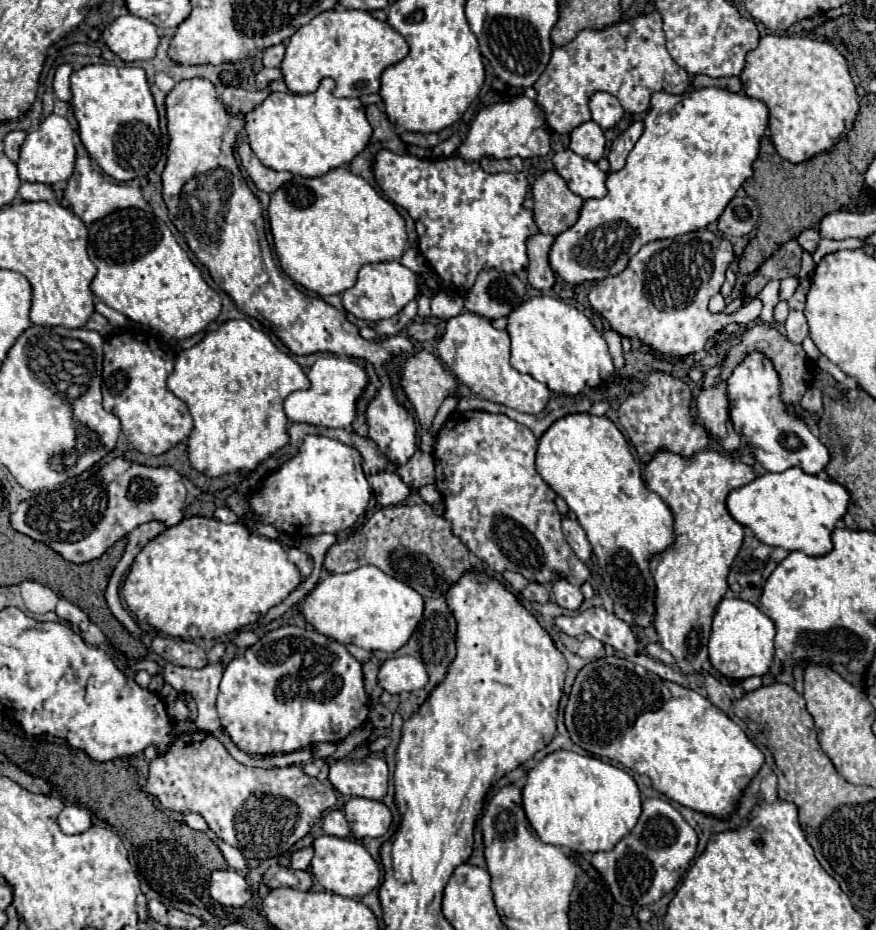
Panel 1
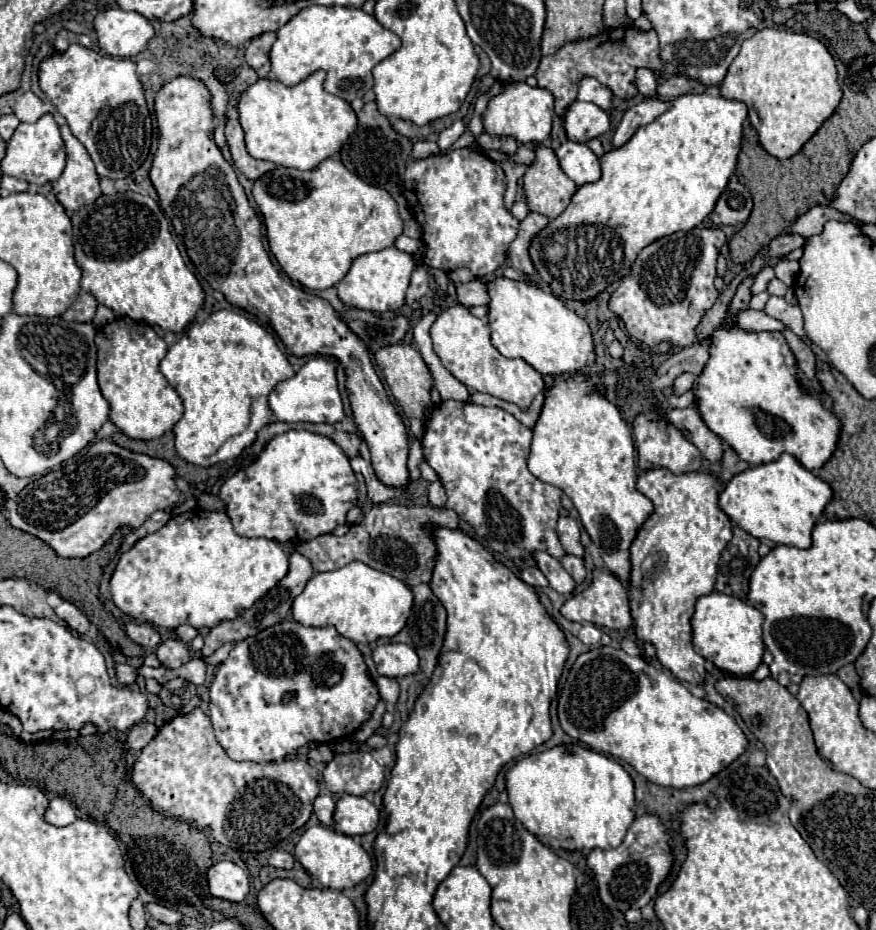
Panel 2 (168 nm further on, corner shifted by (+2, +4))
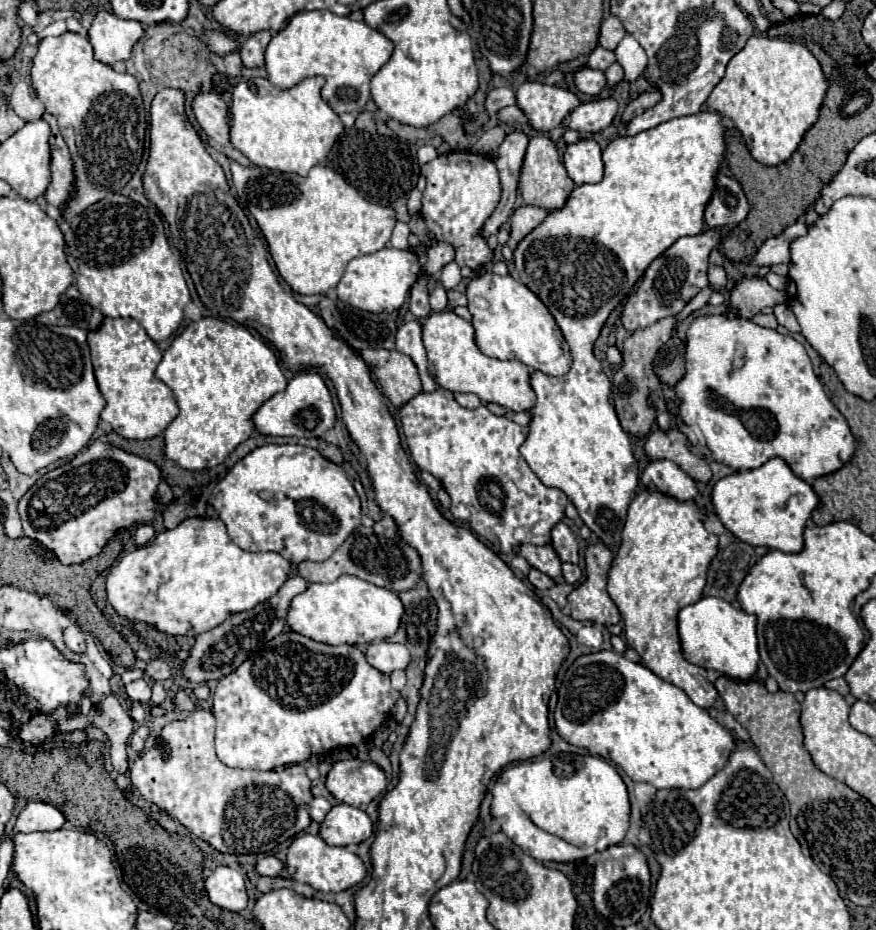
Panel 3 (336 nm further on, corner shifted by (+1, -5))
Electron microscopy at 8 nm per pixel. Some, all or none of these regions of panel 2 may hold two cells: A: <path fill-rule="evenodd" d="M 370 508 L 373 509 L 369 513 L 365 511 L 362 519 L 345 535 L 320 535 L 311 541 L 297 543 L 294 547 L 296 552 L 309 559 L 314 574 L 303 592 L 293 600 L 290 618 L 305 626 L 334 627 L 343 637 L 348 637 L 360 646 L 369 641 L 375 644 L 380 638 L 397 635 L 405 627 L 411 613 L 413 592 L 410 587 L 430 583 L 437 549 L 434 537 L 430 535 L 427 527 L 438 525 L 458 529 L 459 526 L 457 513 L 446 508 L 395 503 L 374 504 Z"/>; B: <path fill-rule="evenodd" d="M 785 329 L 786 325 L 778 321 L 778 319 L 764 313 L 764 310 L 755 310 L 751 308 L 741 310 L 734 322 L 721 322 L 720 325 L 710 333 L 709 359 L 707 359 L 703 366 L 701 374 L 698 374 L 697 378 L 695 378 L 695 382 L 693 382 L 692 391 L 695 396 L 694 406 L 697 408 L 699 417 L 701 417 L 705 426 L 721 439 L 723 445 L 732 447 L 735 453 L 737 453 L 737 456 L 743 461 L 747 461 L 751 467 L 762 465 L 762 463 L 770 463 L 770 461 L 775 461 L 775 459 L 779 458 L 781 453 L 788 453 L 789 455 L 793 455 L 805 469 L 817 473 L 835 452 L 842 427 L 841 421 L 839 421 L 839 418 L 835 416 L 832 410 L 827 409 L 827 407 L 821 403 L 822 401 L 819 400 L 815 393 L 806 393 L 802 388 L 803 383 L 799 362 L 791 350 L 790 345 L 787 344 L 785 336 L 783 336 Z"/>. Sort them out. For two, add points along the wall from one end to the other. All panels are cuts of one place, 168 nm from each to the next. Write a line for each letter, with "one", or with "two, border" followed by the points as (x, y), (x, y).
A: two, border (314, 572), (332, 570), (352, 560), (360, 560), (373, 568), (394, 576), (409, 588)
B: two, border (735, 320), (742, 328), (752, 331), (761, 329), (780, 330), (782, 332)

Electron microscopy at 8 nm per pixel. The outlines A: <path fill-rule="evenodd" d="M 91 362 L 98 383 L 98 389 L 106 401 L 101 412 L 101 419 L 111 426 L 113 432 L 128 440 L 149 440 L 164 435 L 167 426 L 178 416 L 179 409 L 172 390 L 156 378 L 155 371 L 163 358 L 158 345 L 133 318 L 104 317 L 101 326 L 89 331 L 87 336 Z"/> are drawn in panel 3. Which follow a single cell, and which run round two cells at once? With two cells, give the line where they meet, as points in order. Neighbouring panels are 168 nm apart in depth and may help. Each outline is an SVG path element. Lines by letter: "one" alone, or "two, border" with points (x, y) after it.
A: one

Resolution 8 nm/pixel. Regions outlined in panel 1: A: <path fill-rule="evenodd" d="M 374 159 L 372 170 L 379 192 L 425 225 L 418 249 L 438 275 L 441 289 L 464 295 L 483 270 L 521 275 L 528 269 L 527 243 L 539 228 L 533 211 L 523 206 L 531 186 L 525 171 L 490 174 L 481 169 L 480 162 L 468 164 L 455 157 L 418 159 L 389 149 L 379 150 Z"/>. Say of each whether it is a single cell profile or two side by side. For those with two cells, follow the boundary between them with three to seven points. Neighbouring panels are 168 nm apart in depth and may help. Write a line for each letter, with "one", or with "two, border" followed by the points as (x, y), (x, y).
A: one

